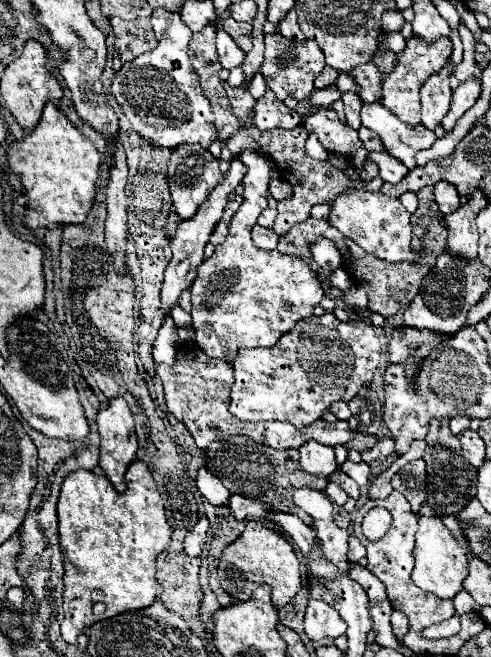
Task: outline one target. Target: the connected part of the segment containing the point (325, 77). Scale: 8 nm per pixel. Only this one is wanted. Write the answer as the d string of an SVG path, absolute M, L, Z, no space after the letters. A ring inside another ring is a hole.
M324 67L324 71L316 77L316 81L314 81L314 85L316 85L316 89L322 89L322 87L328 87L328 85L332 85L334 81L336 81L336 77L338 77L338 71L336 69L332 69L332 67Z

